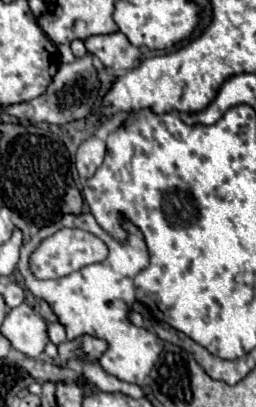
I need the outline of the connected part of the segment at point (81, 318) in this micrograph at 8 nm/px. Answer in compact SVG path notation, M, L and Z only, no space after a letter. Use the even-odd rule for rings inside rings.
M92 214L64 216L64 220L60 220L54 226L44 228L30 242L26 242L22 246L18 270L22 272L28 290L36 298L44 298L52 306L52 310L56 312L58 320L66 328L68 340L74 340L76 336L82 336L82 334L90 334L90 336L96 336L96 338L106 340L108 342L108 350L100 358L102 368L108 374L112 374L112 376L116 376L116 378L120 378L124 382L134 382L134 384L142 386L144 384L144 378L152 370L152 364L156 362L156 356L162 353L164 342L154 332L150 332L146 328L136 328L128 320L130 308L136 302L132 280L134 280L134 276L142 268L148 266L148 250L144 248L144 238L140 236L140 232L136 232L136 228L132 228L128 222L124 222L124 226L128 228L128 234L130 236L128 236L128 240L124 244L120 244L120 242L112 240L112 236L108 236L96 224L96 220L94 220ZM60 228L80 228L80 230L86 230L86 232L98 236L108 246L108 258L102 264L92 264L92 266L80 268L78 272L72 272L70 276L64 276L64 278L38 280L32 274L32 270L30 270L30 254L40 246L40 242L44 238L52 236Z

